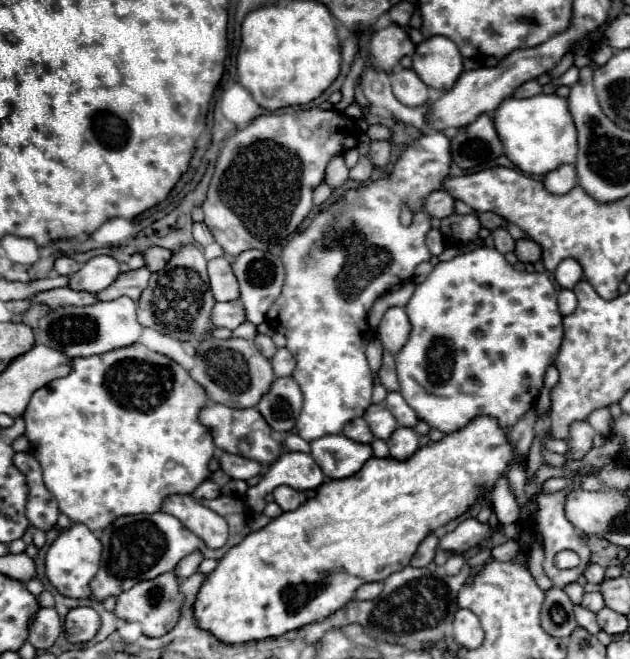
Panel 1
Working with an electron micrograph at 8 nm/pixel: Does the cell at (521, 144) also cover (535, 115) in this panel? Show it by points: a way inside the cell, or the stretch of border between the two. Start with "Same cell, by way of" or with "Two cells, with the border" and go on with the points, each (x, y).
Same cell, by way of (541, 128)

